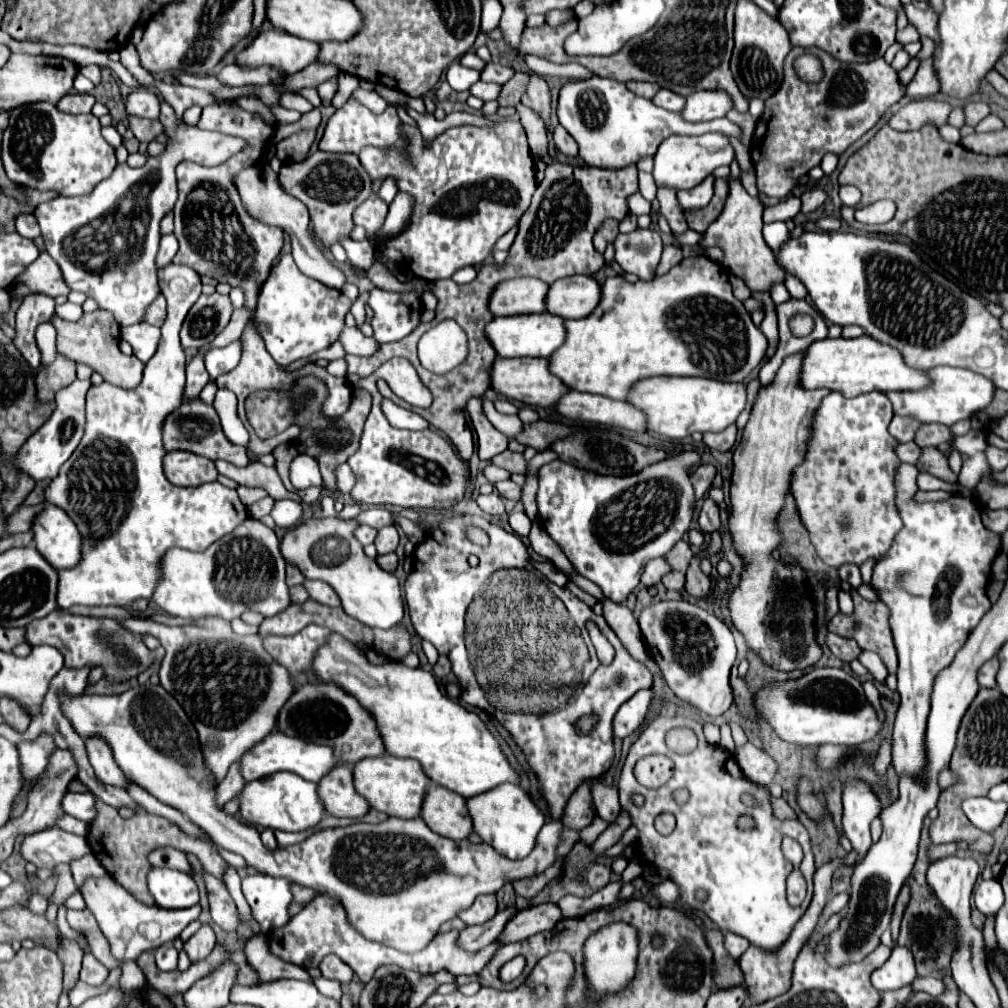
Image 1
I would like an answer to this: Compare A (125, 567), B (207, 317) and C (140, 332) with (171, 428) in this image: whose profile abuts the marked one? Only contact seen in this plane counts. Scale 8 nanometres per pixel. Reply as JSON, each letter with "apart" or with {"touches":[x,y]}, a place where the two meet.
{"A":{"touches":[163,424]},"B":"apart","C":"apart"}

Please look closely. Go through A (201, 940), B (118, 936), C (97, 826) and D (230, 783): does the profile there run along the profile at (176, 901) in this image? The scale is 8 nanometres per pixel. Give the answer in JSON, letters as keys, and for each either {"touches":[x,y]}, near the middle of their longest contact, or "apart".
{"A":"apart","B":{"touches":[175,908]},"C":{"touches":[147,887]},"D":"apart"}

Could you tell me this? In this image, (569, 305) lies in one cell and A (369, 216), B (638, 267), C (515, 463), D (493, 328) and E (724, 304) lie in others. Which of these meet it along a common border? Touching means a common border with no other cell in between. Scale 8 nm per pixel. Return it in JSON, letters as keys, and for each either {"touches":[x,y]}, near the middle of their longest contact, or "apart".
{"A":"apart","B":"apart","C":"apart","D":{"touches":[556,315]},"E":{"touches":[592,311]}}

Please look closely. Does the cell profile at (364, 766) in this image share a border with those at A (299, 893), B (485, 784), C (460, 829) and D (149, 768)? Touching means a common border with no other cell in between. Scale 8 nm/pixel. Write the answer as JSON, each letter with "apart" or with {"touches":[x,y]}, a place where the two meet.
{"A":"apart","B":{"touches":[412,758]},"C":{"touches":[424,799]},"D":{"touches":[404,818]}}

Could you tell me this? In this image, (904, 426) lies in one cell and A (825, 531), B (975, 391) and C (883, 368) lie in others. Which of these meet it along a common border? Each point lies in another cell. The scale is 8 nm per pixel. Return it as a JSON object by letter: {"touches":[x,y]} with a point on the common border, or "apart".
{"A":{"touches":[890,433]},"B":{"touches":[910,416]},"C":"apart"}

